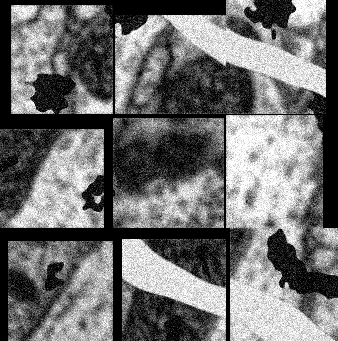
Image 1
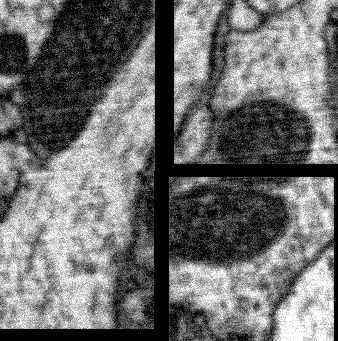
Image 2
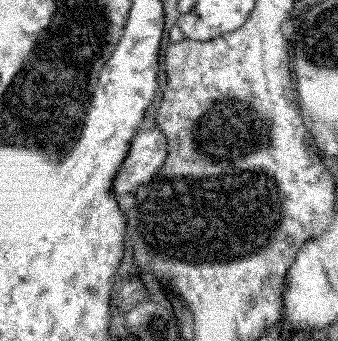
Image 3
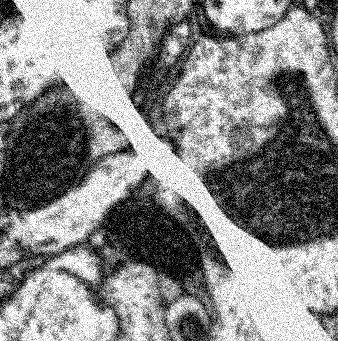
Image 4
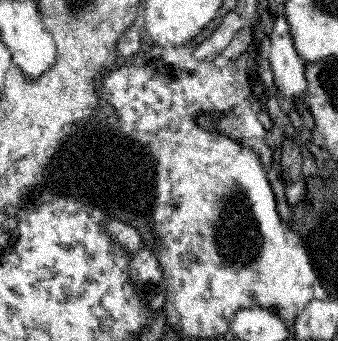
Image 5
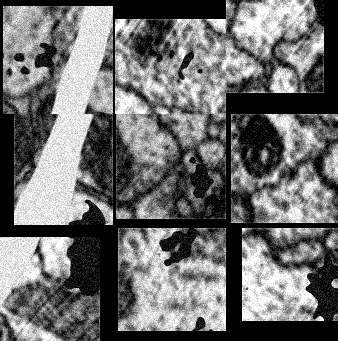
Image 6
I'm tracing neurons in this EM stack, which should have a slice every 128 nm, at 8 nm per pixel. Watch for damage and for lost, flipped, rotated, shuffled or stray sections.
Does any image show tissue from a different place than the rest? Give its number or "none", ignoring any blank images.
6

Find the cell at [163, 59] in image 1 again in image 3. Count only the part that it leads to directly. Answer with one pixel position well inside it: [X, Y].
[147, 153]

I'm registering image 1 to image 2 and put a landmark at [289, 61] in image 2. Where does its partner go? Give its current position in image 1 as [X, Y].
[26, 76]

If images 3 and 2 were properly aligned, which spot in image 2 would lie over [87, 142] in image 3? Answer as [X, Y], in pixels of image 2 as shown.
[104, 128]

